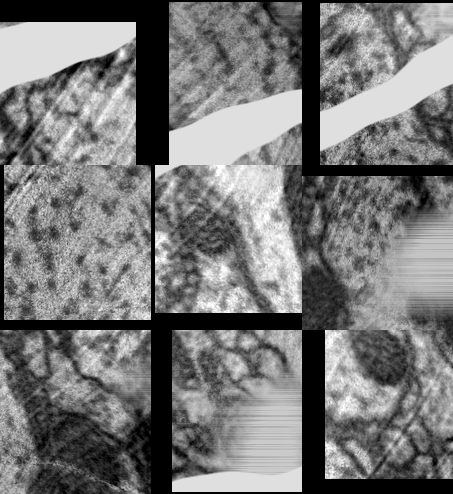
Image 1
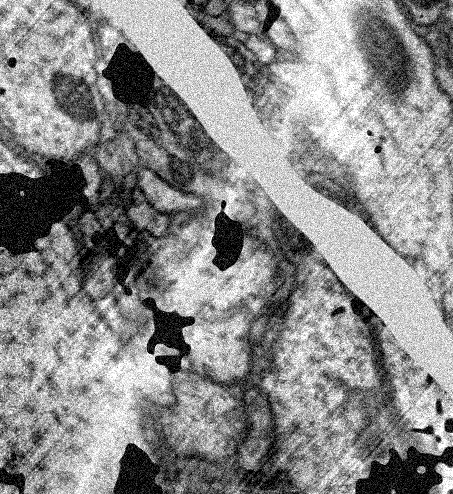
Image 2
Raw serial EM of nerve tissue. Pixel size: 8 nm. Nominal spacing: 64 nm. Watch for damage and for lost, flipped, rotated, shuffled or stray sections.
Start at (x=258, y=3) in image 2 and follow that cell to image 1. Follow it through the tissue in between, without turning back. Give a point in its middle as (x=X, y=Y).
(x=245, y=341)

